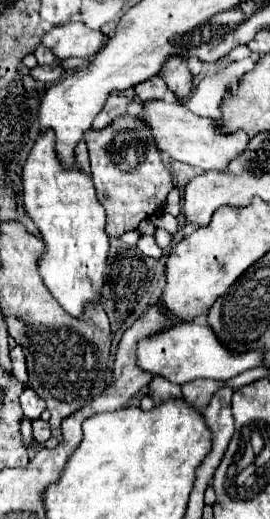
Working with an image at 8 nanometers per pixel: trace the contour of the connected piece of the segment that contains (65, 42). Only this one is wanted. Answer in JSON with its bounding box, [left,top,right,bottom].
[41,22,105,60]

